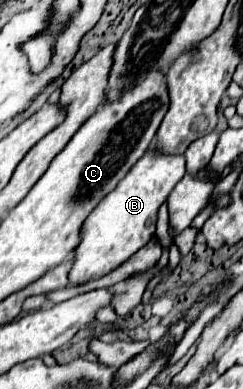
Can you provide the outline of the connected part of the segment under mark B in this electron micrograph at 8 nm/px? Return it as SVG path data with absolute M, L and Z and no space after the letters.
M149 149L137 165L125 175L125 181L117 185L103 201L93 209L81 227L81 243L73 251L73 265L69 271L67 287L81 287L111 273L117 265L127 261L139 251L153 235L157 223L157 211L173 191L173 187L185 175L185 157L165 157Z

